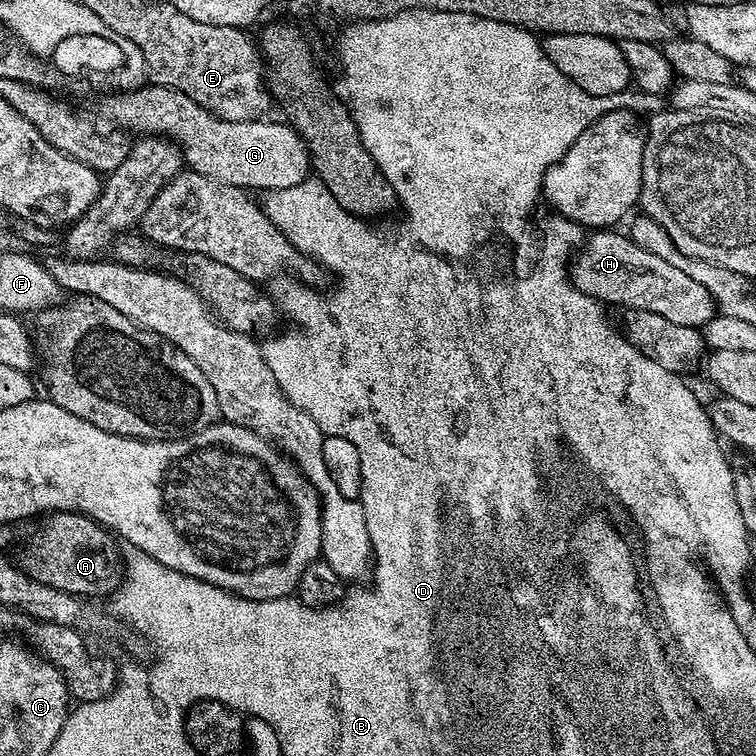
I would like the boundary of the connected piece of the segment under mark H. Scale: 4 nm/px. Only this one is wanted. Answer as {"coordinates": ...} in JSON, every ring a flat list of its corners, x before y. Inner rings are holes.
{"coordinates":[[620,230,593,231,575,253,570,275,573,285,578,290,582,290,587,296,593,296,608,306,621,304,624,310,650,311,653,314,662,315,669,322,699,330,718,315,718,301,712,297,710,290,706,290,706,286,702,286,702,282,694,282,691,271,681,266,670,266,666,258,658,258,658,254,650,254,650,250,642,250,642,246,632,241,631,235,624,233,623,236,616,231]]}

